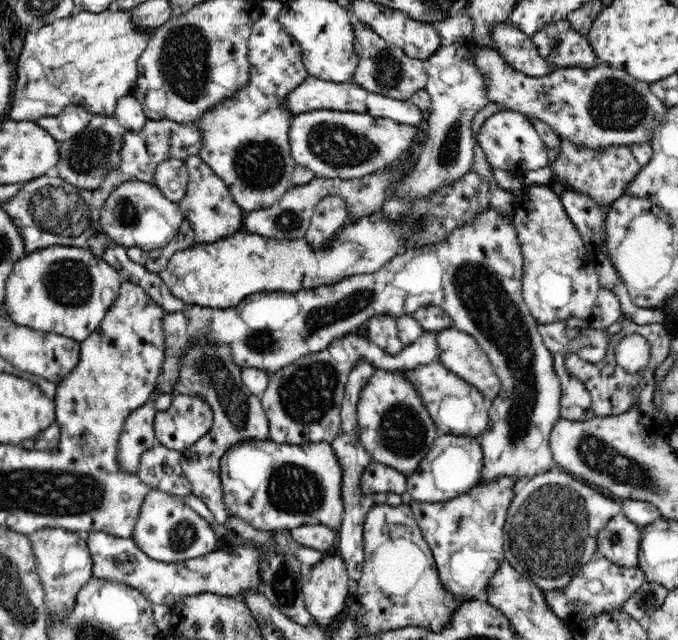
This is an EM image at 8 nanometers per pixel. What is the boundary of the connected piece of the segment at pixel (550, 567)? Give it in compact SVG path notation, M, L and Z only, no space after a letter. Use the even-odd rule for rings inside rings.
M548 469L527 480L515 489L508 506L508 515L503 526L505 532L505 560L514 564L524 564L528 578L543 590L564 588L572 576L586 562L596 557L596 534L614 516L622 513L620 500L604 494L599 488L592 488L570 472Z

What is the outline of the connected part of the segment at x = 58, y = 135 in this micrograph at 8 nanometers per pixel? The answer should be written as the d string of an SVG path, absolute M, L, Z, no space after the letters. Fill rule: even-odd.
M70 105L58 116L42 117L36 123L61 143L82 132L94 115L82 107Z

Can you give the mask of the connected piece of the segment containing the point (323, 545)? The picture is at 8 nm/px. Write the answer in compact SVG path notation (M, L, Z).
M300 524L300 526L286 531L298 544L317 551L329 552L336 547L335 529L325 524Z

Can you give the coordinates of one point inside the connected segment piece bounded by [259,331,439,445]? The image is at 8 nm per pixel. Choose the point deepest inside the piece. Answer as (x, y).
(303, 401)

